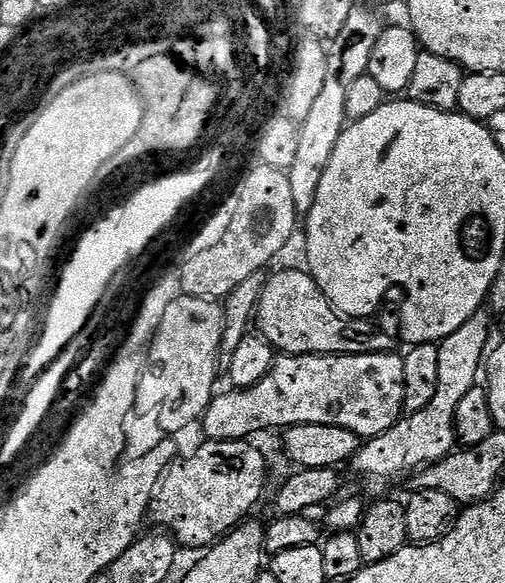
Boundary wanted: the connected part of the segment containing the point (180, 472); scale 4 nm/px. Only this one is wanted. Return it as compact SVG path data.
M247 440L204 443L192 458L172 465L157 491L159 518L180 547L210 548L226 538L262 500L267 486L267 458L251 446L255 444Z

